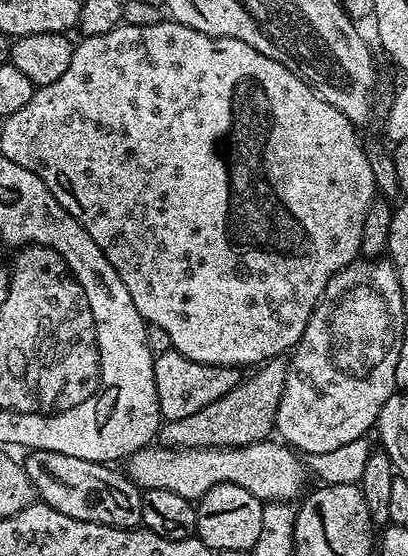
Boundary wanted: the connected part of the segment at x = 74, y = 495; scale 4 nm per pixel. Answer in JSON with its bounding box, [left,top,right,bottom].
[24,449,142,529]

